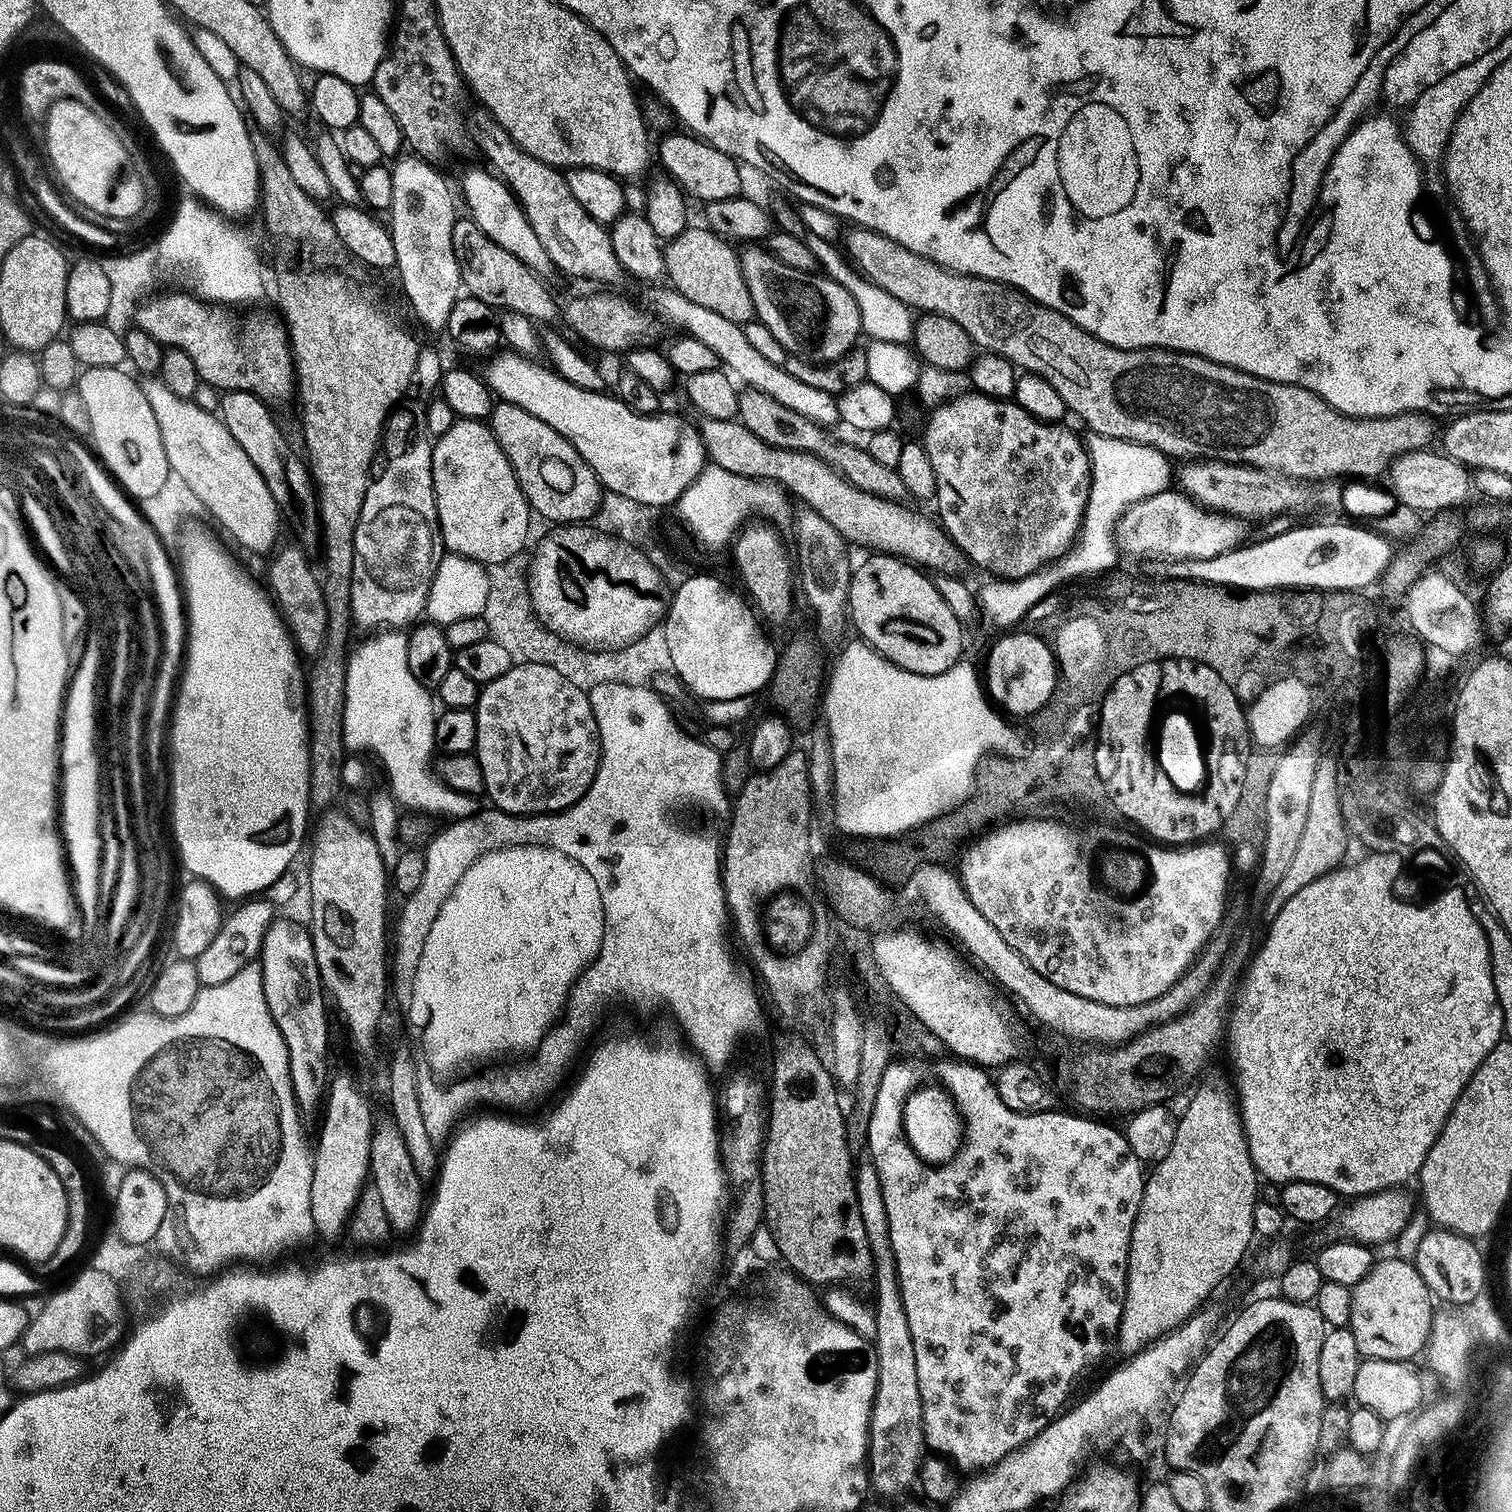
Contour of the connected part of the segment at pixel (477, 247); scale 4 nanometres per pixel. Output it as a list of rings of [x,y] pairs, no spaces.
[[[469,217],[455,219],[452,244],[460,264],[461,285],[469,295],[494,309],[521,313],[538,324],[559,321],[560,304],[541,281],[543,279],[516,256],[494,244]]]

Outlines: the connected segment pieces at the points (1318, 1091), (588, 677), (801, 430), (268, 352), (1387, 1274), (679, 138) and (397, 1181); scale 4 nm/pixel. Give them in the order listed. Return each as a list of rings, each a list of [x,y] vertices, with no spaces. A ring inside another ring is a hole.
[[[1371,853],[1364,857],[1366,857],[1365,860],[1360,860],[1357,864],[1348,862],[1332,872],[1327,872],[1324,876],[1318,877],[1316,881],[1310,882],[1308,886],[1303,886],[1302,890],[1299,890],[1286,902],[1272,924],[1267,927],[1266,935],[1258,951],[1252,957],[1251,963],[1248,964],[1242,979],[1239,981],[1238,995],[1234,1000],[1234,1011],[1226,1024],[1226,1040],[1228,1036],[1228,1048],[1232,1051],[1232,1064],[1236,1067],[1234,1095],[1238,1101],[1240,1121],[1244,1124],[1244,1137],[1248,1140],[1248,1153],[1257,1173],[1265,1181],[1279,1186],[1287,1184],[1289,1180],[1318,1182],[1322,1186],[1330,1186],[1341,1197],[1348,1196],[1346,1198],[1362,1197],[1374,1192],[1404,1186],[1406,1185],[1404,1183],[1411,1176],[1413,1179],[1419,1173],[1422,1162],[1426,1162],[1426,1154],[1430,1154],[1430,1146],[1434,1146],[1434,1142],[1438,1138],[1438,1134],[1442,1130],[1442,1126],[1446,1122],[1454,1102],[1462,1094],[1462,1090],[1470,1082],[1470,1078],[1478,1070],[1480,1063],[1486,1058],[1486,1054],[1490,1054],[1490,1050],[1494,1050],[1494,1046],[1499,1044],[1505,1035],[1502,1006],[1496,1000],[1494,982],[1492,981],[1491,958],[1488,955],[1486,934],[1483,933],[1482,926],[1476,921],[1476,916],[1470,914],[1469,897],[1467,895],[1464,896],[1464,892],[1460,888],[1448,888],[1445,892],[1438,893],[1437,896],[1424,896],[1423,886],[1416,884],[1409,890],[1407,900],[1406,897],[1399,896],[1396,893],[1396,887],[1404,880],[1403,872],[1404,868],[1406,868],[1406,861],[1399,857],[1398,854],[1388,853]]]
[[[521,554],[488,568],[490,594],[486,598],[484,621],[488,627],[489,637],[510,653],[513,665],[541,663],[543,666],[552,666],[582,689],[601,682],[613,686],[626,683],[647,685],[651,676],[671,669],[670,649],[663,627],[660,626],[652,628],[645,636],[638,638],[626,648],[608,650],[603,654],[590,655],[589,649],[578,648],[561,636],[555,636],[549,628],[540,623],[532,608],[528,589],[529,567],[529,557]],[[588,656],[592,657],[588,660]]]
[[[745,387],[736,397],[736,416],[739,421],[756,434],[770,447],[785,448],[788,451],[812,452],[822,462],[832,467],[838,475],[844,476],[858,490],[868,491],[872,495],[883,499],[903,501],[908,496],[906,486],[902,478],[896,473],[896,469],[890,466],[882,466],[875,458],[870,458],[867,447],[856,444],[847,444],[844,440],[835,440],[831,431],[825,430],[821,425],[814,423],[810,418],[802,414],[794,414],[790,406],[782,406],[782,402],[774,402],[770,394],[762,394],[762,390],[754,390]]]
[[[191,291],[164,292],[161,296],[149,295],[143,302],[137,303],[135,327],[142,329],[150,337],[163,345],[165,349],[177,348],[187,354],[194,362],[201,381],[212,388],[220,388],[221,393],[230,391],[248,391],[259,396],[263,401],[274,404],[278,400],[293,399],[296,392],[296,370],[292,362],[292,345],[288,342],[287,327],[279,315],[256,316],[247,325],[240,326],[231,316],[229,309],[201,300]]]
[[[1377,1259],[1372,1268],[1352,1288],[1350,1325],[1361,1357],[1370,1360],[1407,1360],[1425,1351],[1431,1334],[1434,1297],[1422,1282],[1415,1263]]]
[[[679,130],[673,136],[664,136],[660,140],[660,164],[667,177],[684,193],[685,197],[700,200],[704,204],[716,202],[719,199],[739,197],[740,168],[733,157],[727,156],[722,150],[708,144],[699,136],[693,136],[687,131]]]
[[[390,1118],[373,1125],[369,1160],[369,1177],[372,1187],[379,1194],[389,1227],[396,1233],[413,1231],[421,1219],[424,1209],[424,1197],[422,1198],[422,1183],[414,1172],[412,1159],[401,1132]]]

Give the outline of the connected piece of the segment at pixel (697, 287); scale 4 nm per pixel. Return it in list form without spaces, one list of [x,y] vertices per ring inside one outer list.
[[[688,226],[684,232],[667,241],[662,249],[667,283],[686,298],[690,298],[690,302],[698,302],[698,306],[706,306],[706,310],[714,310],[714,314],[722,314],[722,318],[730,318],[730,322],[741,326],[755,317],[756,307],[750,298],[750,290],[746,290],[746,278],[742,278],[737,249],[729,241],[717,236],[707,226]]]

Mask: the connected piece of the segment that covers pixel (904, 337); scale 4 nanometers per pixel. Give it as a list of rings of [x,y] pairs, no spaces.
[[[809,233],[804,239],[807,242],[807,248],[814,254],[819,269],[844,289],[850,290],[851,296],[858,303],[861,331],[866,336],[869,335],[869,339],[895,344],[909,343],[913,339],[915,321],[911,309],[907,308],[898,298],[891,297],[886,290],[874,286],[867,277],[862,276],[835,243]]]

